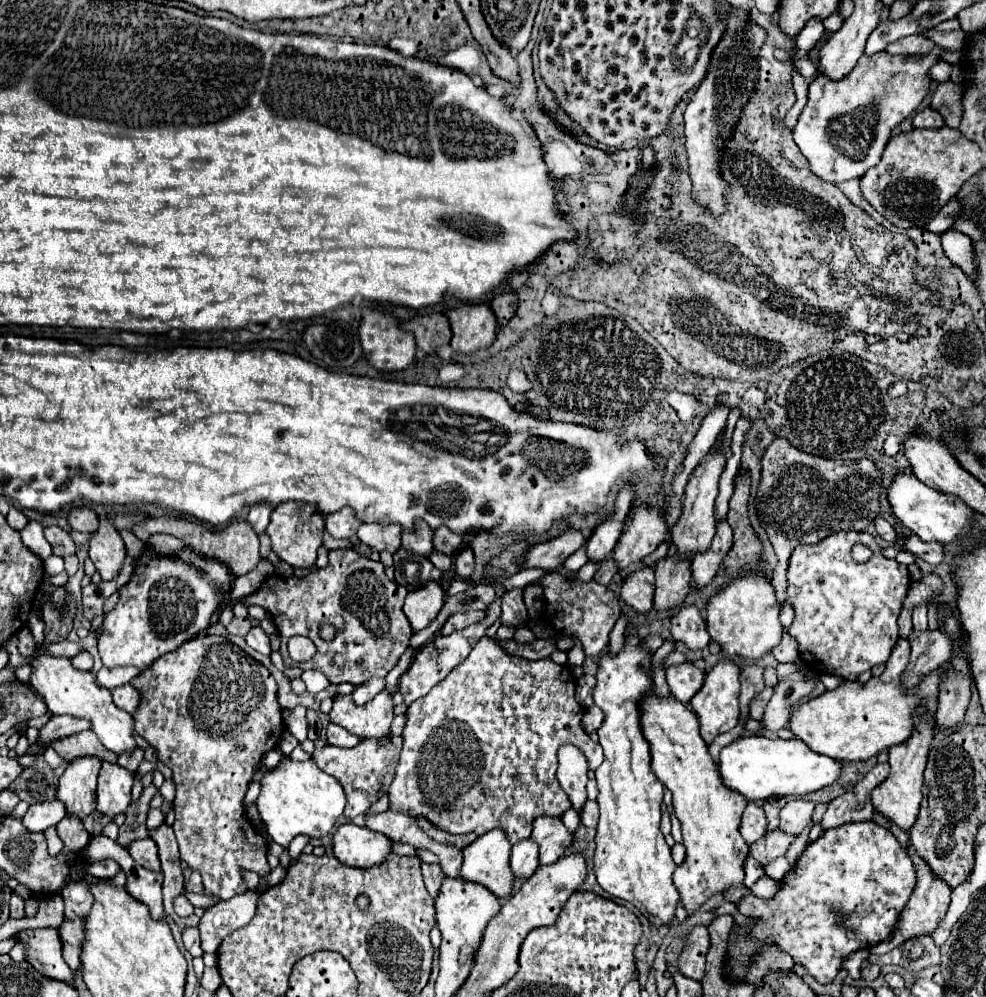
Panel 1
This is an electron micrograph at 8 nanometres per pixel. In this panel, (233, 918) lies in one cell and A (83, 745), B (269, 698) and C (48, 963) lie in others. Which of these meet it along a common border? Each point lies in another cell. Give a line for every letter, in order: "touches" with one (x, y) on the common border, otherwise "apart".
A: apart
B: touches (233, 896)
C: apart

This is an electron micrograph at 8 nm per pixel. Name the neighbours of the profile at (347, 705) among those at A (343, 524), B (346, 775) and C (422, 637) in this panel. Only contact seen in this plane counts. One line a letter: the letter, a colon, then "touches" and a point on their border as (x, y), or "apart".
A: apart
B: touches (375, 738)
C: apart

